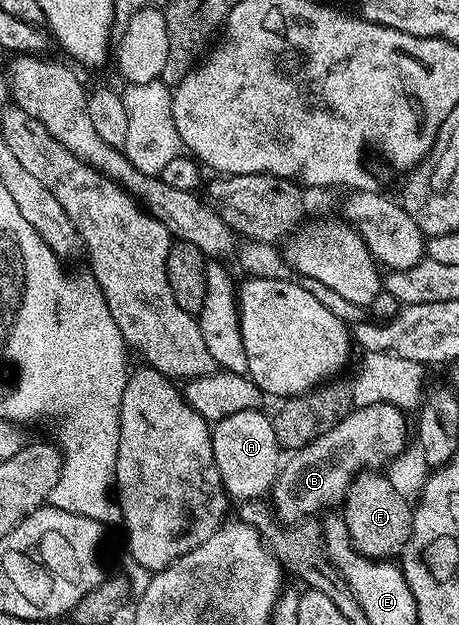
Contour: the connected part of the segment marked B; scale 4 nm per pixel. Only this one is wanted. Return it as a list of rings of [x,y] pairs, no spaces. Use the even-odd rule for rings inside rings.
[[[371,404],[349,411],[335,428],[323,432],[311,444],[296,451],[293,458],[277,472],[271,491],[271,506],[282,523],[300,522],[306,516],[317,516],[345,501],[349,485],[358,474],[388,467],[405,451],[411,438],[411,426],[405,423],[406,411],[391,404]]]

